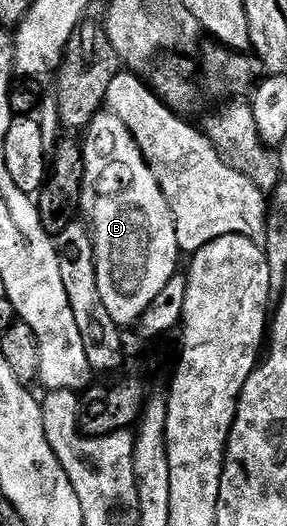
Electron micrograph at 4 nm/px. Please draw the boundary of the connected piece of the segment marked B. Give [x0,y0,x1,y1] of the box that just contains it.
[79,113,182,329]

